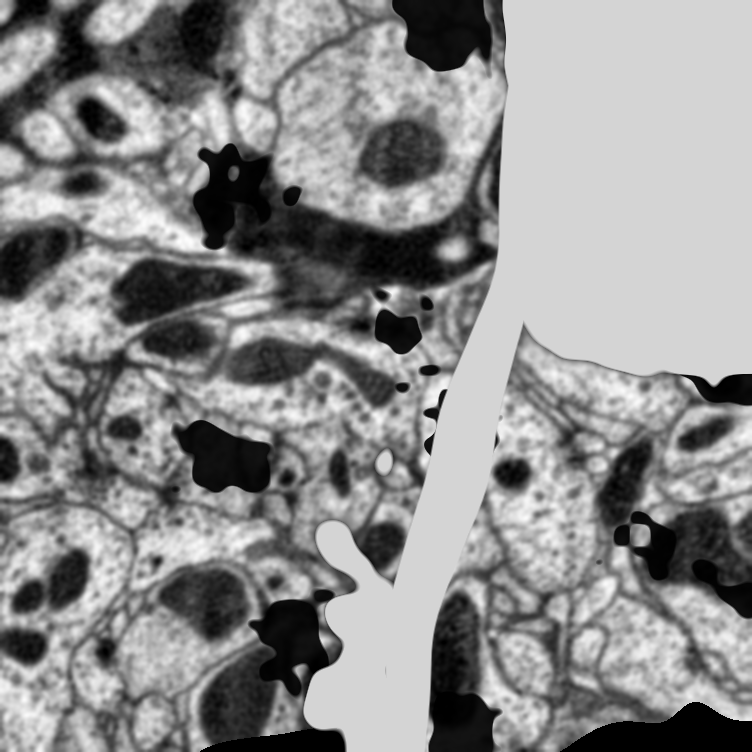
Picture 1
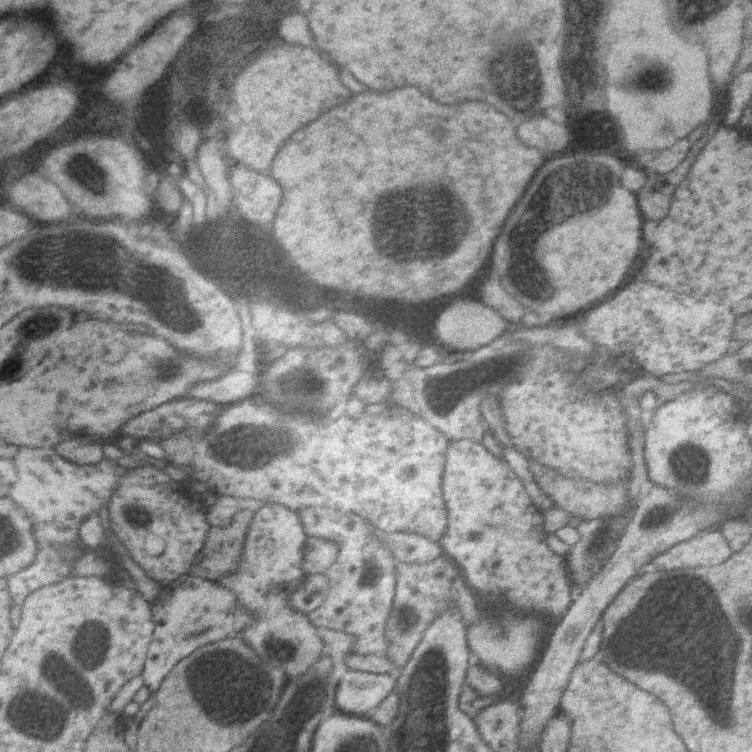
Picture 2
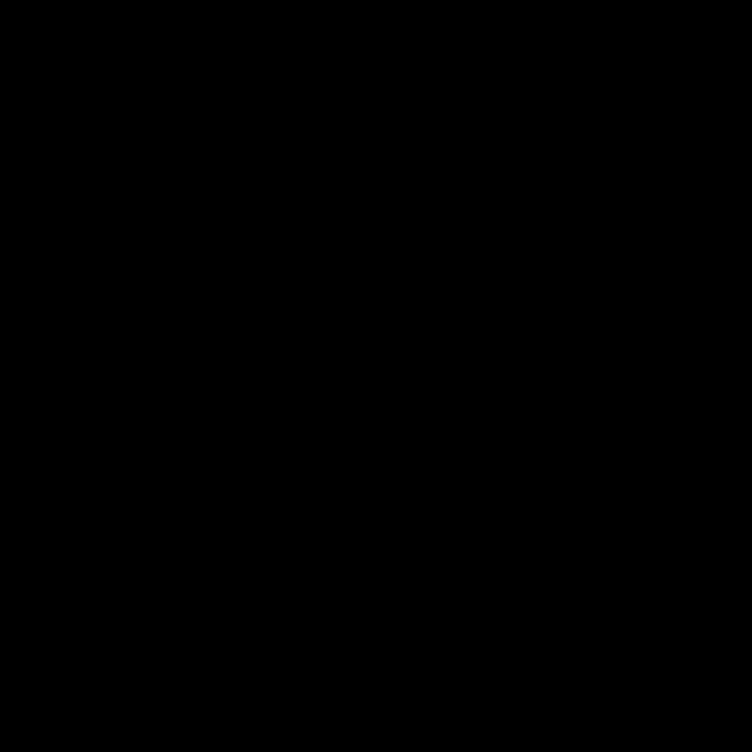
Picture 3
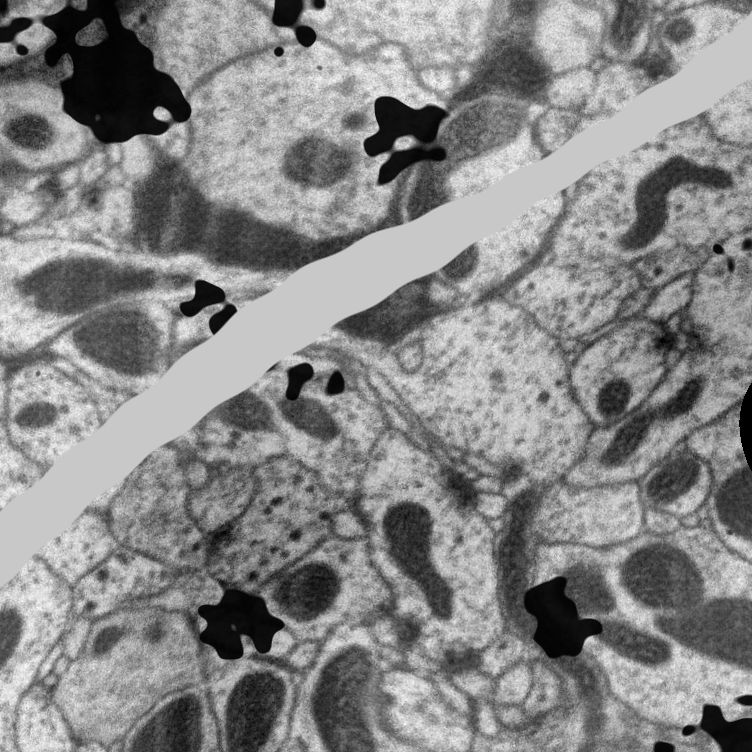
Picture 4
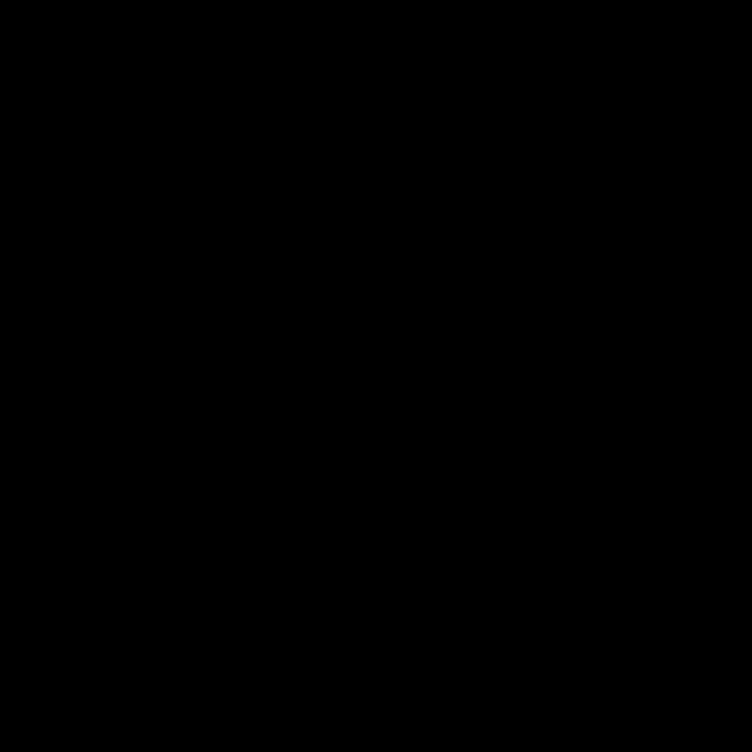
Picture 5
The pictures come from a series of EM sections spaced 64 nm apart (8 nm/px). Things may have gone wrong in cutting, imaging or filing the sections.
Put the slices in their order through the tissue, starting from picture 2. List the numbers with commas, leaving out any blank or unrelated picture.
2, 1, 4

